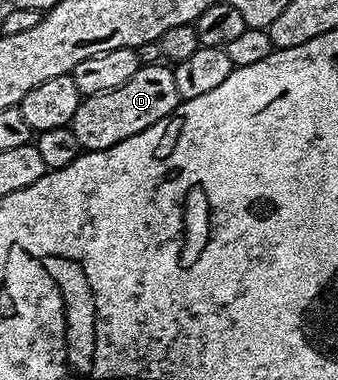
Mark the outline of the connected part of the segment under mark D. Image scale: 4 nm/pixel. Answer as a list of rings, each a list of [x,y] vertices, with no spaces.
[[[164,63],[142,64],[139,71],[123,82],[123,86],[84,97],[79,110],[75,110],[71,127],[84,151],[107,150],[123,142],[123,138],[131,138],[147,130],[147,126],[155,126],[155,122],[167,119],[177,111],[178,103],[172,67]]]

